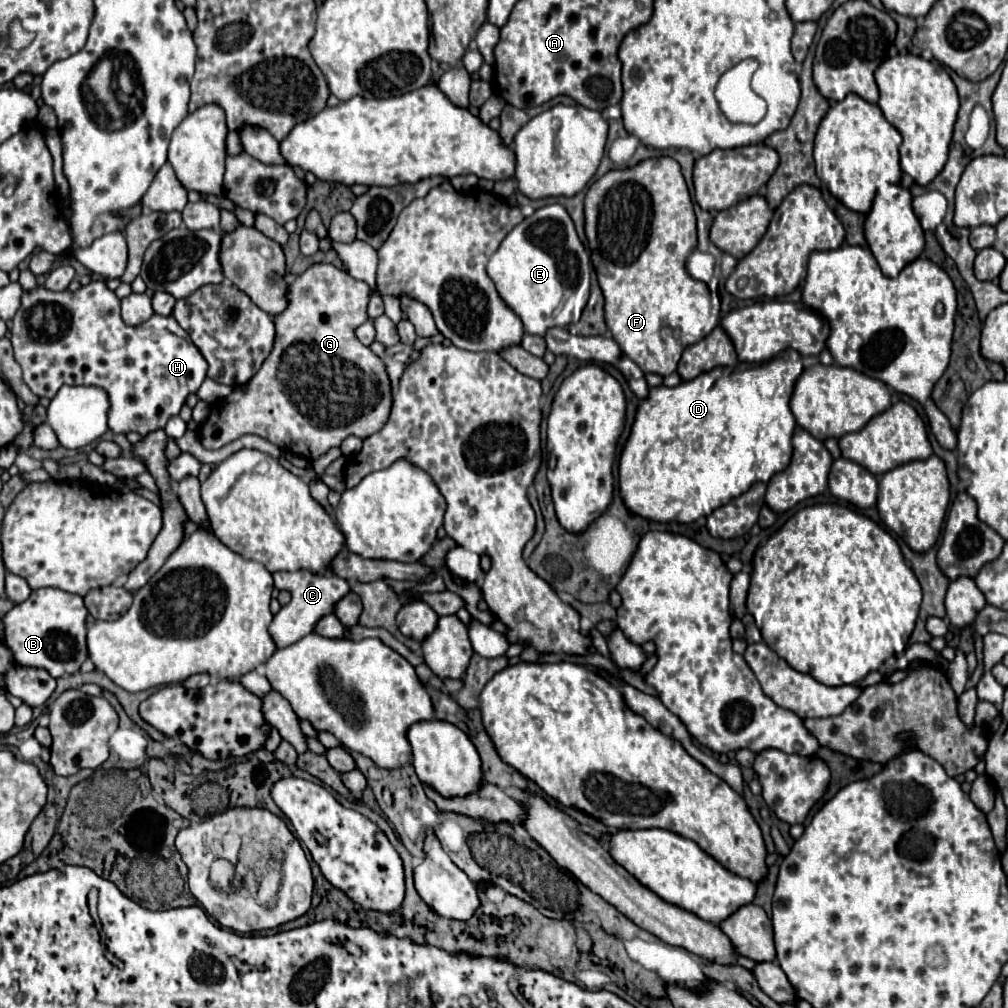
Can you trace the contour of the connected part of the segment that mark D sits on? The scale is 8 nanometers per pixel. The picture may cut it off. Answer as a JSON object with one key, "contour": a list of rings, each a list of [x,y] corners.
{"contour":[[[786,349],[784,355],[778,355],[772,361],[762,363],[758,367],[714,367],[712,371],[700,373],[696,379],[682,381],[676,387],[664,387],[664,385],[650,387],[648,397],[642,399],[640,405],[638,405],[630,435],[628,435],[628,439],[624,443],[624,449],[620,453],[618,485],[620,485],[620,497],[622,497],[624,505],[634,515],[640,515],[640,517],[656,521],[656,523],[670,523],[670,521],[674,521],[674,523],[694,523],[696,519],[708,517],[714,509],[730,503],[732,499],[740,497],[742,493],[746,493],[752,483],[756,483],[756,481],[768,483],[768,479],[772,475],[776,475],[782,469],[786,469],[786,465],[790,463],[790,457],[792,457],[792,433],[796,429],[796,419],[794,419],[794,415],[790,411],[788,401],[790,401],[794,383],[796,383],[798,375],[802,373],[804,367],[802,367],[802,357],[794,349]]]}

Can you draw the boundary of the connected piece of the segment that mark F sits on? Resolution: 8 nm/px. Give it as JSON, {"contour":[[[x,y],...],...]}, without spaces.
{"contour":[[[656,157],[644,159],[628,169],[608,171],[590,185],[584,203],[584,215],[592,263],[606,299],[604,309],[608,329],[622,351],[634,363],[638,363],[642,371],[658,373],[662,377],[672,375],[678,367],[682,351],[698,343],[719,325],[720,292],[723,290],[718,286],[718,292],[712,292],[708,283],[692,279],[686,273],[686,257],[696,247],[697,222],[680,165],[672,157]]]}

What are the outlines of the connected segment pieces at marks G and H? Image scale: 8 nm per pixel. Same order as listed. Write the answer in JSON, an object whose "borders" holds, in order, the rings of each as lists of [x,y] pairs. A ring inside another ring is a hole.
{"borders":[[[[328,263],[312,265],[304,271],[292,285],[288,293],[288,307],[284,313],[274,317],[276,341],[270,357],[262,363],[262,369],[248,381],[248,391],[230,393],[222,405],[218,405],[216,415],[210,415],[208,423],[198,427],[198,437],[206,449],[220,449],[242,435],[258,435],[278,445],[282,451],[302,455],[304,459],[318,459],[330,447],[340,447],[340,443],[356,435],[366,439],[382,429],[388,421],[392,395],[390,379],[380,357],[376,357],[366,345],[362,345],[354,331],[358,325],[368,321],[366,307],[372,289],[368,283],[358,281],[348,275],[348,271],[338,269]]],[[[92,281],[92,283],[80,287],[80,289],[74,291],[74,293],[70,293],[70,291],[54,293],[54,291],[48,291],[48,289],[44,289],[44,287],[38,287],[38,289],[34,289],[32,293],[24,293],[24,295],[22,295],[22,305],[20,305],[20,309],[16,311],[16,315],[14,315],[14,319],[12,319],[12,339],[10,339],[10,341],[12,341],[12,347],[14,347],[14,357],[16,357],[16,361],[18,361],[20,367],[22,367],[24,383],[26,383],[26,385],[30,387],[30,391],[36,393],[38,397],[48,397],[48,399],[52,399],[62,385],[92,385],[92,387],[104,389],[106,395],[108,395],[108,399],[110,399],[108,429],[110,429],[112,433],[116,433],[116,435],[118,435],[118,433],[126,435],[126,433],[130,433],[130,431],[136,431],[136,433],[140,433],[140,435],[148,435],[148,433],[154,433],[154,431],[158,431],[158,429],[164,429],[166,423],[180,413],[182,405],[186,403],[186,397],[188,397],[190,393],[198,393],[200,385],[202,385],[204,379],[206,379],[206,371],[208,371],[208,363],[206,363],[206,359],[202,357],[200,349],[190,341],[188,333],[176,323],[176,319],[174,319],[172,315],[170,315],[170,317],[152,315],[148,321],[144,321],[144,323],[138,325],[138,327],[126,325],[126,323],[122,321],[122,317],[120,317],[120,299],[116,297],[114,291],[108,289],[108,285],[106,285],[104,281]]]]}

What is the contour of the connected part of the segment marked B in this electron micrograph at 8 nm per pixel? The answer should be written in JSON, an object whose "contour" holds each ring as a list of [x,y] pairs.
{"contour":[[[36,589],[30,597],[14,605],[4,617],[4,645],[12,651],[14,663],[20,667],[46,669],[54,679],[74,675],[88,659],[86,645],[86,617],[84,599],[60,589]]]}

